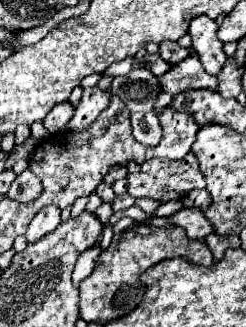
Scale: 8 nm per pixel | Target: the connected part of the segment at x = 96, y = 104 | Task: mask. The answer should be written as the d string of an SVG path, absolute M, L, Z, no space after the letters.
M98 87L84 89L76 113L68 123L68 131L84 131L102 113L108 101L110 101L110 91L100 91Z

